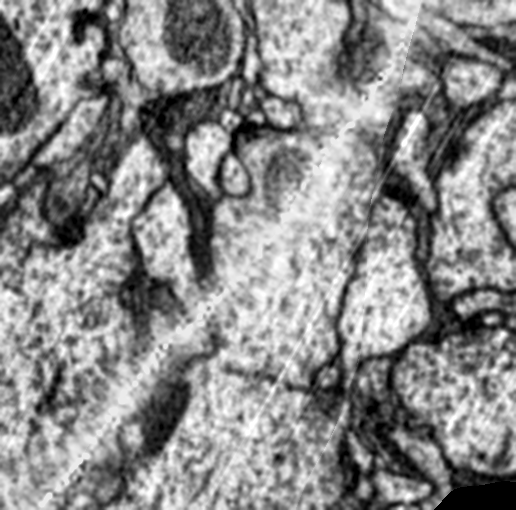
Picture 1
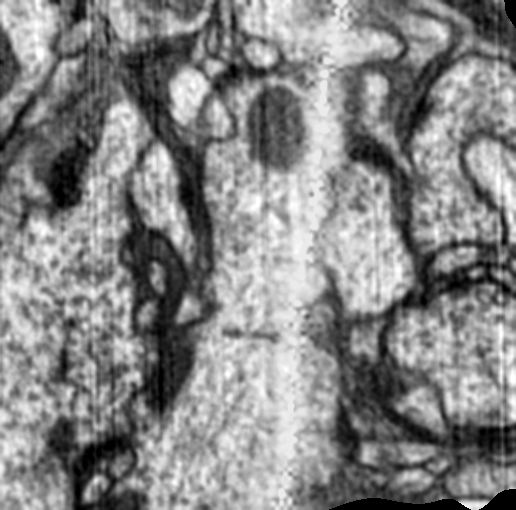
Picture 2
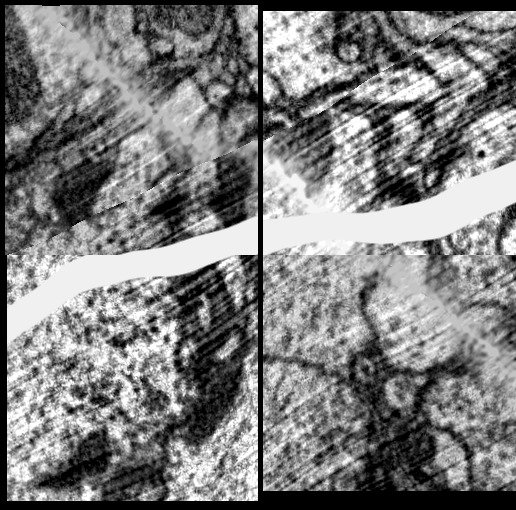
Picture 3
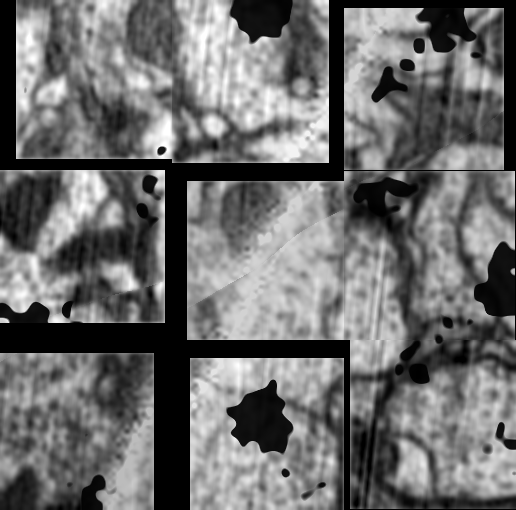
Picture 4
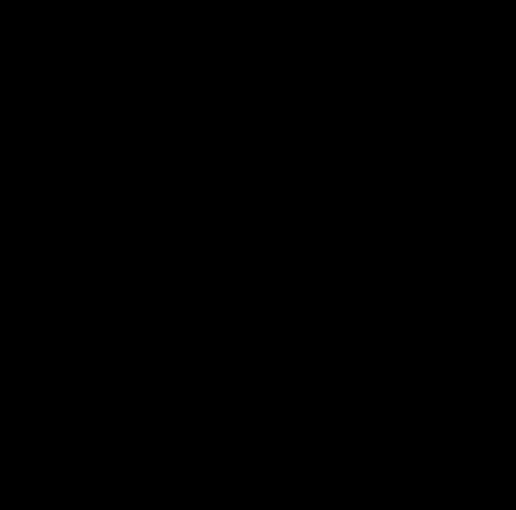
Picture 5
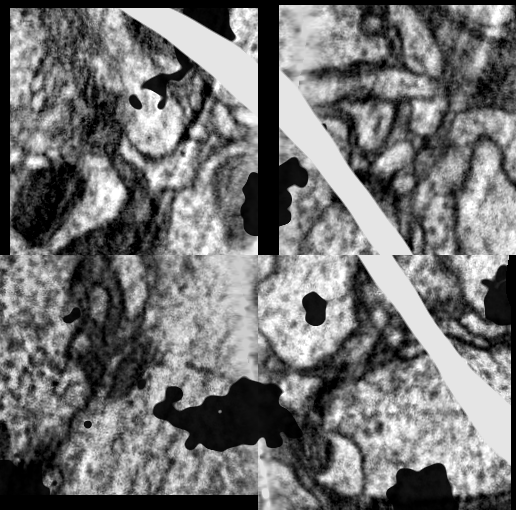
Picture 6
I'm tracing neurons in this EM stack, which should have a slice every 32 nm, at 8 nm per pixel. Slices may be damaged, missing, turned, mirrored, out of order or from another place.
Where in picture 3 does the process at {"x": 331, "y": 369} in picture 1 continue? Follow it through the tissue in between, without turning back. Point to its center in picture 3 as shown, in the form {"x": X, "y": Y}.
{"x": 364, "y": 368}

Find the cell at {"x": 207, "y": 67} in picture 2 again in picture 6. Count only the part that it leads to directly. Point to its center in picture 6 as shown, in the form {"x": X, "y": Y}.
{"x": 196, "y": 132}

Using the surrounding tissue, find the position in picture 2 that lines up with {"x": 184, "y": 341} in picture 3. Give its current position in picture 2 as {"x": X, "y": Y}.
{"x": 138, "y": 308}

